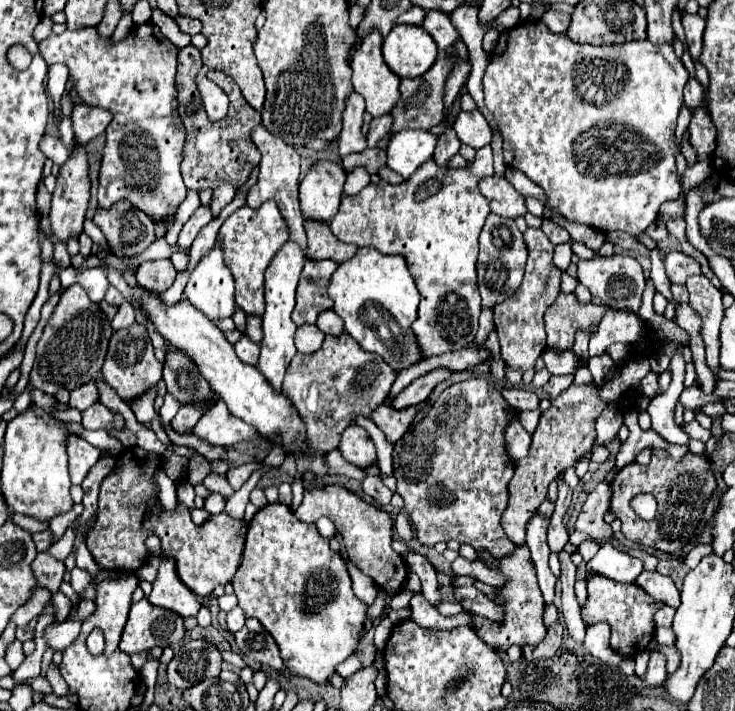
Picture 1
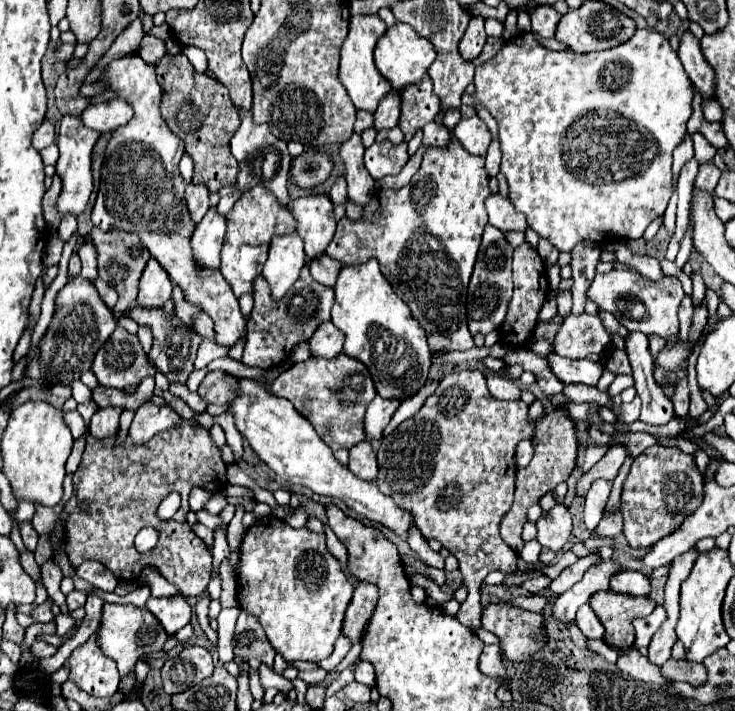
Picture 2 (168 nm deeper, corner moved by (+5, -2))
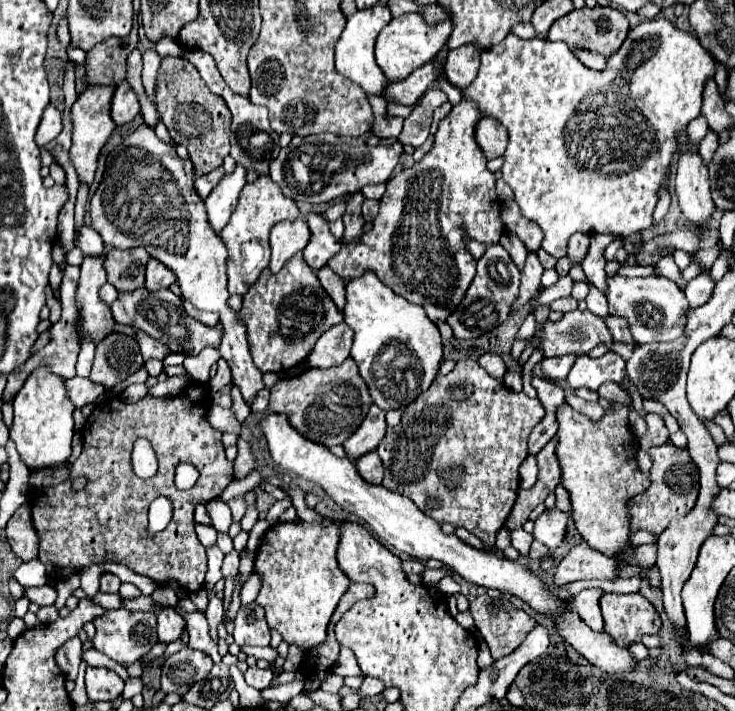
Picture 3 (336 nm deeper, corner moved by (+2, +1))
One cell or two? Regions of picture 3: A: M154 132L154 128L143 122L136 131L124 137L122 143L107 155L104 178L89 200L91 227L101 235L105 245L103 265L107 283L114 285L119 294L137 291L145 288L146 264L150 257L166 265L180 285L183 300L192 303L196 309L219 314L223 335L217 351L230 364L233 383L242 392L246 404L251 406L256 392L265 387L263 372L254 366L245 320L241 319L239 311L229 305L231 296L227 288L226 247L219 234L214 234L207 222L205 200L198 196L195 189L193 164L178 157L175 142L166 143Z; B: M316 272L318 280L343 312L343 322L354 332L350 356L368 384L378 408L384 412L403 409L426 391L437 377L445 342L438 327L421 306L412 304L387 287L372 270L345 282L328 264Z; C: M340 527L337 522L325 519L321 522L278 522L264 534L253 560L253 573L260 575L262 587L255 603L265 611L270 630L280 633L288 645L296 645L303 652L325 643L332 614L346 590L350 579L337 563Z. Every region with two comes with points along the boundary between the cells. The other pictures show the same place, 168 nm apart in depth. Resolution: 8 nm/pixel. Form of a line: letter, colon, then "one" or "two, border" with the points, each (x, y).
A: two, border (105, 246), (110, 245), (117, 248), (142, 246), (151, 256)
B: two, border (346, 282), (344, 285), (345, 303), (342, 308), (343, 311)
C: one

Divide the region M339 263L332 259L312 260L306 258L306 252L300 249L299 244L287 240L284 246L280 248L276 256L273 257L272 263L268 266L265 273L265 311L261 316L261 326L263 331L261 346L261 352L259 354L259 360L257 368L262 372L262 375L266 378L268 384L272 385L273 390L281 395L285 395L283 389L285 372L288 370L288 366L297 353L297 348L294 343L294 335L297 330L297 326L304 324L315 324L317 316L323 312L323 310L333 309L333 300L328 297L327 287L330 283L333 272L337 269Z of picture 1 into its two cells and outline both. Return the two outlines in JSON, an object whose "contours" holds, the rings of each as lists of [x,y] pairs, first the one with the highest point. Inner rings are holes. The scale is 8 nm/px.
{"contours":[[[[288,239],[273,257],[272,263],[265,273],[265,311],[261,316],[263,337],[259,343],[261,352],[257,368],[262,372],[268,384],[272,385],[273,390],[281,395],[285,395],[283,389],[285,372],[297,353],[294,343],[297,324],[292,321],[292,313],[295,308],[295,294],[305,259],[306,252],[300,249],[299,244]]],[[[305,259],[295,294],[292,321],[297,326],[315,324],[323,310],[333,309],[333,300],[328,297],[327,287],[339,263],[332,259]]]]}

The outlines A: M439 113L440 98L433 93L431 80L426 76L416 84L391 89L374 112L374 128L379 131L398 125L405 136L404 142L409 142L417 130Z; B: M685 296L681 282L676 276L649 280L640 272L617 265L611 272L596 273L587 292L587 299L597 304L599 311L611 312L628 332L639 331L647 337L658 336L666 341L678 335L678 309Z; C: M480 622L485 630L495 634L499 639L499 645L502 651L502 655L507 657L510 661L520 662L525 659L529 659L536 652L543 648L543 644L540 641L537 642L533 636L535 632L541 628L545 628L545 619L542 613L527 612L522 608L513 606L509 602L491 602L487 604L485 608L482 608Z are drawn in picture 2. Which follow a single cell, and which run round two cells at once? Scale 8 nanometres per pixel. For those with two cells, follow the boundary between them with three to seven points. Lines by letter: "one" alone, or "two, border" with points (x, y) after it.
A: two, border (400, 89), (399, 107), (398, 124)
B: one
C: one

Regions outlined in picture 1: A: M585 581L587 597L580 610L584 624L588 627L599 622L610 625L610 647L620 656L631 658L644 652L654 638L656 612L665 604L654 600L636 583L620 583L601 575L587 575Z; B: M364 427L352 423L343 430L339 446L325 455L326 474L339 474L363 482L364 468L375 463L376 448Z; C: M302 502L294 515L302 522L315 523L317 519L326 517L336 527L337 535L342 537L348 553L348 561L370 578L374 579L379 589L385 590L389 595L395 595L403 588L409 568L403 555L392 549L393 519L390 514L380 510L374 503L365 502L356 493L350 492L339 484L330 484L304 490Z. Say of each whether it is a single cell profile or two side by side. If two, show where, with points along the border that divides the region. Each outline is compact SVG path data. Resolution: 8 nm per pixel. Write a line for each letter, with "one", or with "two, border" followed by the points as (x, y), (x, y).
A: one
B: two, border (337, 447), (338, 451), (348, 461), (362, 469)
C: one

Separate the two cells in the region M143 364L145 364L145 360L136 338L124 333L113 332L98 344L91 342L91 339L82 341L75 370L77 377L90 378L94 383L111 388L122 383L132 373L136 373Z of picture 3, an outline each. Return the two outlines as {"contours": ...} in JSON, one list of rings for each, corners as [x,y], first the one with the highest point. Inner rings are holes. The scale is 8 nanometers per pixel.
{"contours":[[[[113,332],[95,344],[90,380],[105,388],[115,387],[145,364],[135,337]]],[[[91,339],[81,342],[81,349],[75,366],[77,377],[89,378],[92,372],[93,357],[95,356],[95,344]]]]}

